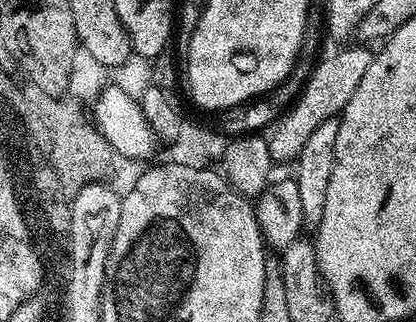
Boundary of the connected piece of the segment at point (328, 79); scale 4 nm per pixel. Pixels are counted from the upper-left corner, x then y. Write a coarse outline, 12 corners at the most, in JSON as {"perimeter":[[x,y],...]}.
{"perimeter":[[347,45],[313,67],[269,131],[271,163],[293,163],[341,115],[374,54]]}

